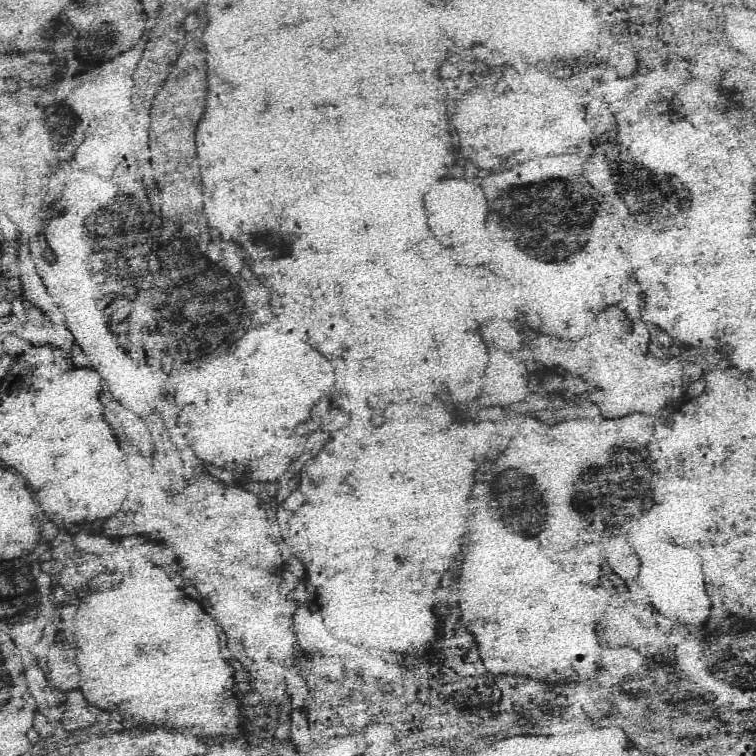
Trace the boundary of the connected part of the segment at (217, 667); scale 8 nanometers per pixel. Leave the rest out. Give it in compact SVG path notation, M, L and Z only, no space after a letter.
M119 547L115 563L119 569L119 585L115 589L87 595L81 601L81 613L75 621L73 637L79 645L77 667L81 671L81 691L85 701L103 711L115 711L123 719L169 723L175 731L191 735L237 735L239 731L239 709L231 697L231 667L219 653L219 637L215 621L191 599L175 589L165 571L145 557L137 555L135 549Z

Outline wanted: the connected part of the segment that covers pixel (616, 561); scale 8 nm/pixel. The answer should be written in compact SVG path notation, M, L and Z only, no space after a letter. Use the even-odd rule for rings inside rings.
M613 537L607 541L605 549L603 549L605 561L607 565L623 579L629 581L635 577L637 573L637 557L633 553L633 549L629 547L625 537Z

